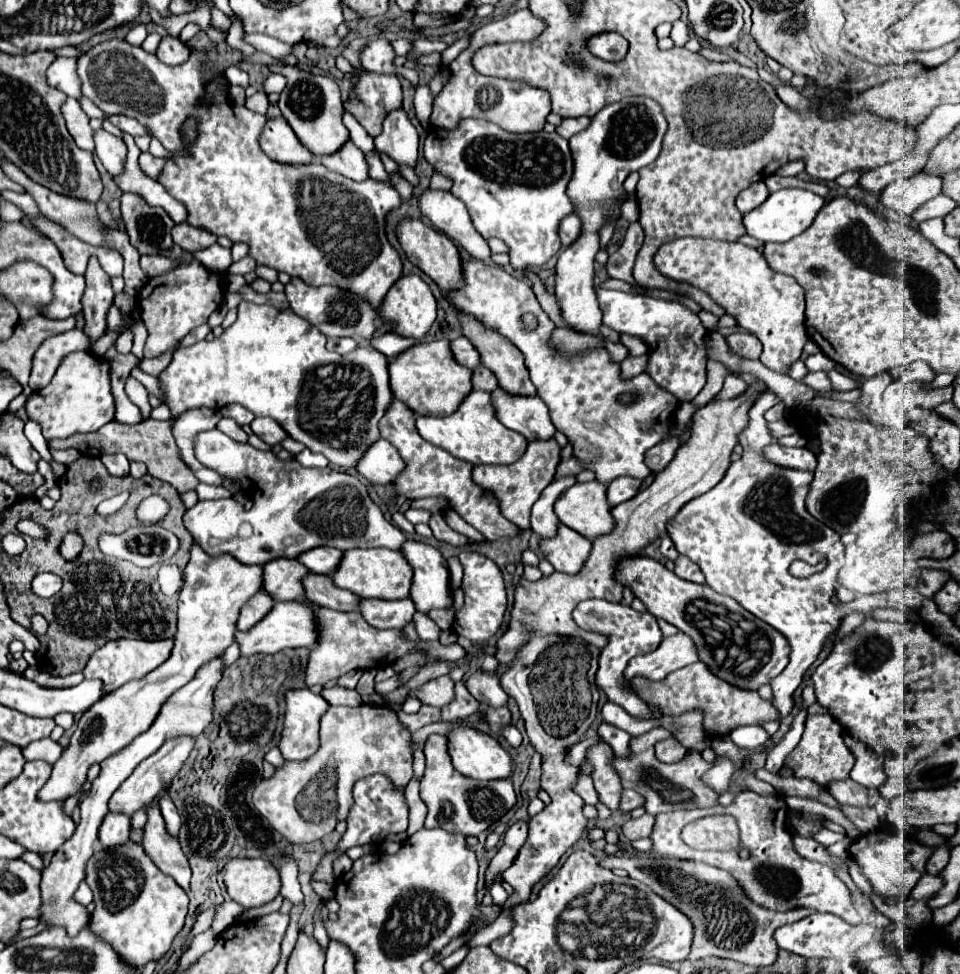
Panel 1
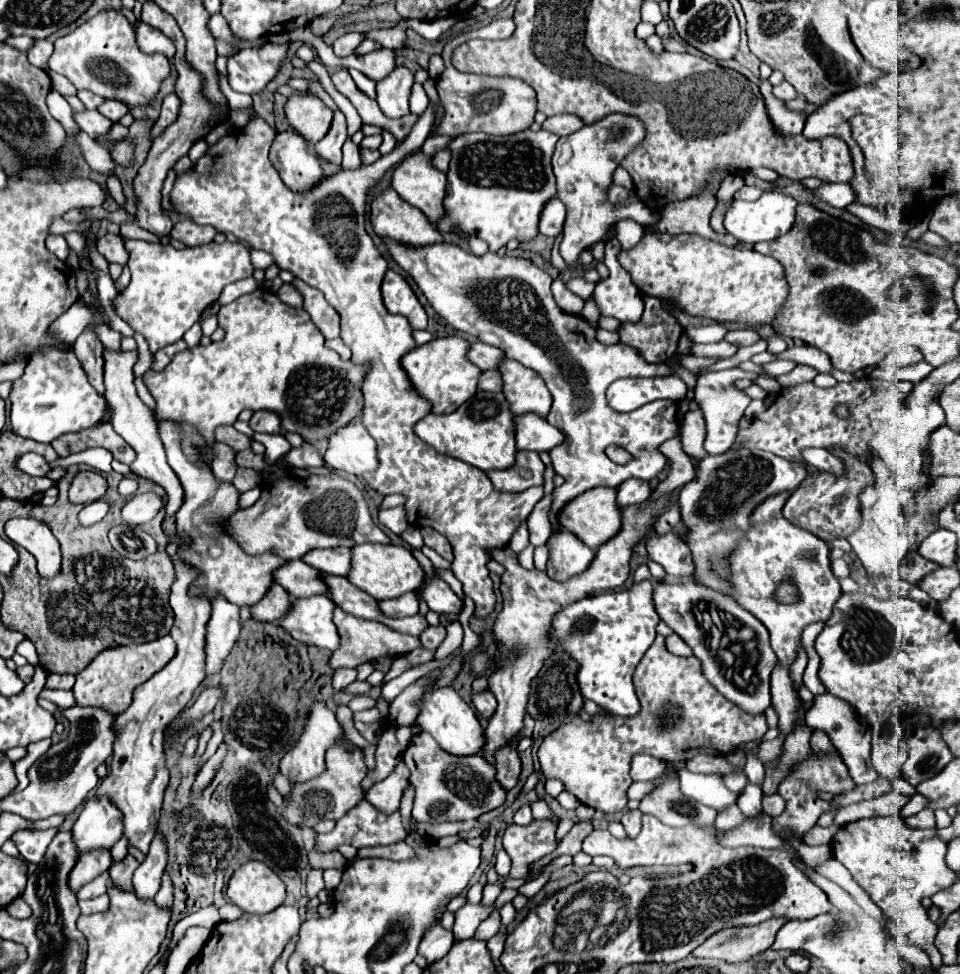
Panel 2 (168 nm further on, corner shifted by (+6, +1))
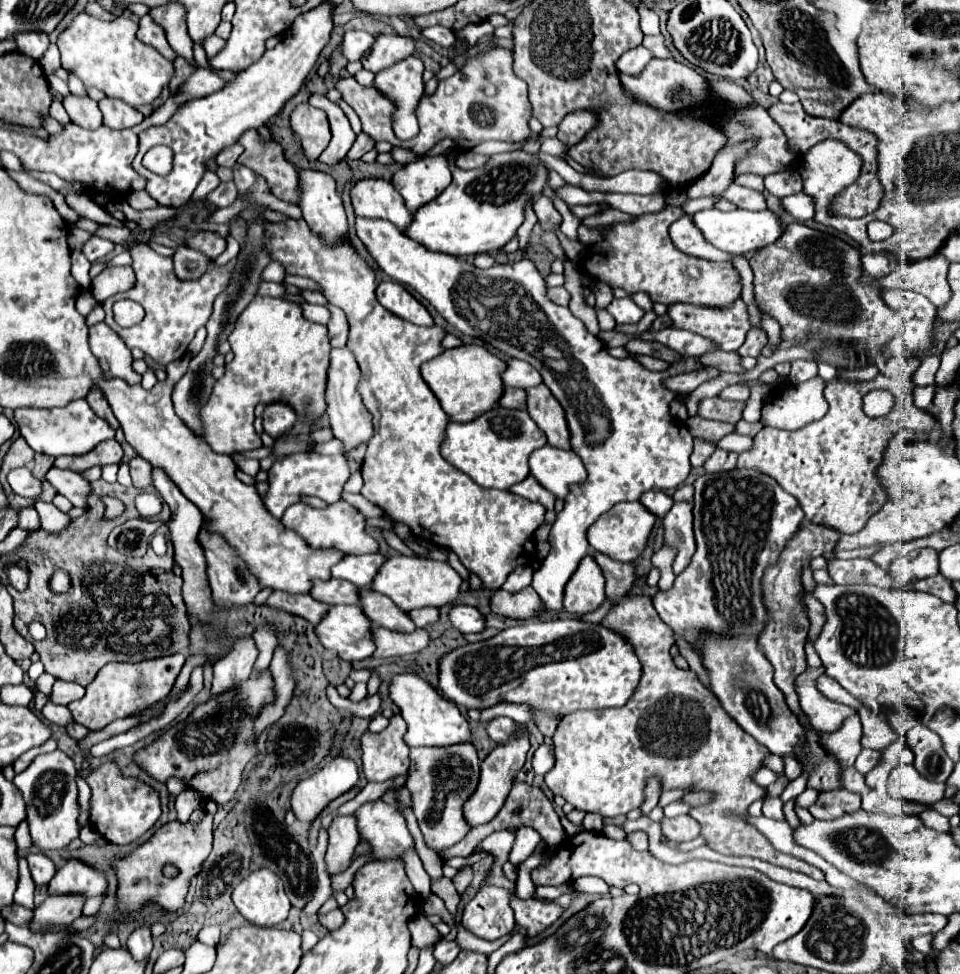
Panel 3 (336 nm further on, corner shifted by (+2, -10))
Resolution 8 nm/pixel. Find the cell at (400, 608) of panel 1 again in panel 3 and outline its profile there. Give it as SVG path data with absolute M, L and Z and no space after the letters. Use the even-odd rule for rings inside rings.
M422 607L422 609L412 609L408 611L410 619L414 621L416 627L426 627L432 625L438 619L438 609L436 607Z

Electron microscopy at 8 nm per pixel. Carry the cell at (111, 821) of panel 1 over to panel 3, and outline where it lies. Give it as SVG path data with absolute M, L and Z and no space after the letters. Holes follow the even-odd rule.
M66 893L66 895L48 895L46 901L34 909L32 931L42 931L48 923L72 923L82 915L86 899L82 893Z

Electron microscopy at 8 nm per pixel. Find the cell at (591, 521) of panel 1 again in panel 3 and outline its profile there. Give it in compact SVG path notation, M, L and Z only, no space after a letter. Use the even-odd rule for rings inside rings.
M638 501L618 503L610 511L600 515L600 519L596 519L596 523L592 523L592 527L588 527L586 539L588 539L588 543L590 543L590 547L594 551L604 553L614 561L630 563L644 551L648 535L650 535L654 523L656 523L656 517L652 513L648 513Z

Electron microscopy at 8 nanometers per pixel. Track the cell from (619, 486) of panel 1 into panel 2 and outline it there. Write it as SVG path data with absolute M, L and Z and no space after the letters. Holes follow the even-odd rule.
M632 478L632 480L626 480L624 484L618 486L618 504L622 508L642 504L650 498L650 494L652 494L652 488L650 488L648 482Z

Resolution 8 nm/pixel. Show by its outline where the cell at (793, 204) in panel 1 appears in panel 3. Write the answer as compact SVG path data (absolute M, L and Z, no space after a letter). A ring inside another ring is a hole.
M706 209L706 211L698 211L696 215L692 215L694 223L698 225L698 229L704 233L704 237L718 249L726 251L726 253L754 253L760 251L772 243L776 243L782 233L782 221L776 213L772 213L770 209L764 211L744 211L744 209L734 209L728 213L722 213L718 209Z

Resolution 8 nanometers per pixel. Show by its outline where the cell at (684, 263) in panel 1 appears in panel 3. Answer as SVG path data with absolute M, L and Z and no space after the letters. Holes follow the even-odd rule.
M666 207L660 213L640 215L634 223L612 225L604 241L588 247L584 259L586 271L594 279L622 287L626 293L644 291L656 303L692 303L710 309L726 309L742 295L740 273L728 261L706 261L676 249L668 235L668 227L682 215L684 211L680 207Z

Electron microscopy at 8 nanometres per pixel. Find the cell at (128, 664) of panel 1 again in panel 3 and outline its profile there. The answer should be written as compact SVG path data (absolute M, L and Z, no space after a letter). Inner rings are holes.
M174 653L140 663L108 663L98 671L96 679L86 687L86 695L80 701L70 703L68 709L72 711L76 723L82 723L90 729L102 729L114 719L130 717L138 711L144 711L152 703L164 699L172 691L184 661L186 657L182 653Z

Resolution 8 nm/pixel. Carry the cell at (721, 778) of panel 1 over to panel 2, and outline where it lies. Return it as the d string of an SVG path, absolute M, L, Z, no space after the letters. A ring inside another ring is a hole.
M674 762L674 768L680 770L680 792L704 806L722 812L726 806L738 800L738 794L730 792L722 776L718 774L694 774L684 768L684 762Z

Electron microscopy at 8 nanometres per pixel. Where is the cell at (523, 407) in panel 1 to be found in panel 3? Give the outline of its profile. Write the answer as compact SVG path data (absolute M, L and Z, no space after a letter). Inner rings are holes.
M546 443L530 455L530 473L556 497L564 499L570 483L580 483L586 479L586 469L582 459L574 451L552 447Z

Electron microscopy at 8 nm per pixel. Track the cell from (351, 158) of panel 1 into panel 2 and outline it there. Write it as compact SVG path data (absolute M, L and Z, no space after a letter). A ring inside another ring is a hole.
M334 110L334 120L328 134L314 144L314 150L320 158L340 164L342 162L342 144L346 140L346 116L340 110Z

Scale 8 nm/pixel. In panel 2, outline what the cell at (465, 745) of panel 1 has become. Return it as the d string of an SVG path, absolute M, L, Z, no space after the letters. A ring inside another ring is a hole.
M432 688L428 690L422 700L416 704L418 706L418 720L414 720L410 726L400 726L396 730L396 738L398 744L402 748L408 746L414 728L430 732L432 738L440 744L442 750L456 754L456 756L470 756L470 754L482 754L482 746L484 746L484 730L476 718L476 714L472 712L472 708L452 690L452 688Z

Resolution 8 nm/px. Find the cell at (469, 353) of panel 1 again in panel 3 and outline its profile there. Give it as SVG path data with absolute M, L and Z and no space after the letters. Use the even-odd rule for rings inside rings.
M508 359L506 361L506 369L502 371L502 381L508 387L522 387L522 389L542 383L540 373L520 359Z

